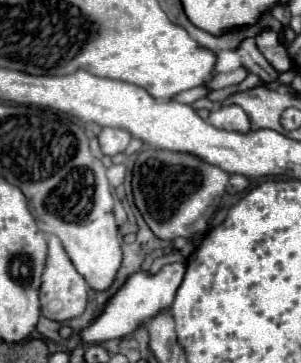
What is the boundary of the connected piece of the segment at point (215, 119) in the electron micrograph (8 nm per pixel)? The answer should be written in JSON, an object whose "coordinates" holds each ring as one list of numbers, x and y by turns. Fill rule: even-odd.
{"coordinates":[[220,106,214,108,208,116,208,122,222,130,236,130,236,132,248,132,250,130,250,118,240,106]]}

